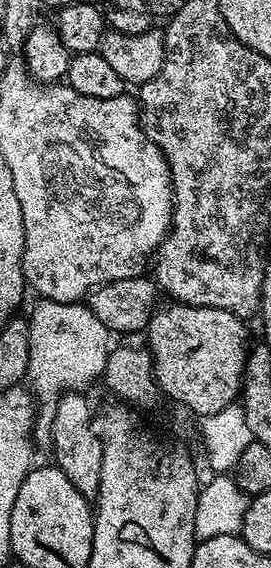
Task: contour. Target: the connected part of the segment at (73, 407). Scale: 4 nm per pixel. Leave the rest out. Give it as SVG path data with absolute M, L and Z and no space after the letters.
M82 391L65 392L57 402L57 414L53 416L53 426L51 427L51 446L50 451L55 452L54 467L61 470L61 474L65 474L65 478L69 478L69 482L73 482L73 486L77 486L77 490L81 490L81 494L87 500L92 502L99 499L99 487L101 486L101 458L103 457L103 444L99 441L99 433L97 431L96 421L91 420L91 404L83 397Z

